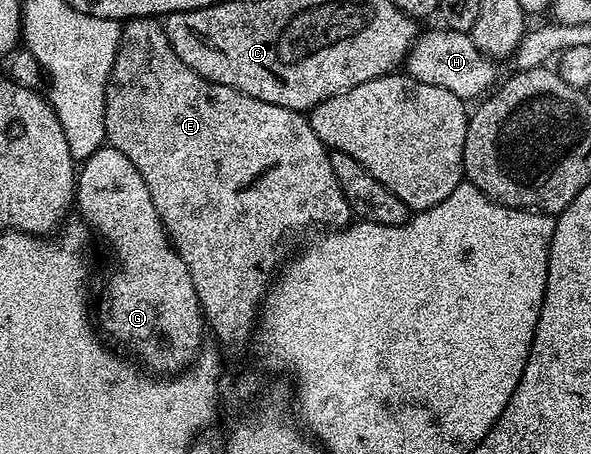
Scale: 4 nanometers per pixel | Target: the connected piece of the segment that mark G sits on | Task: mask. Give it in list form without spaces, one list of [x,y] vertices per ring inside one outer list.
[[[102,147],[86,157],[77,173],[77,213],[78,209],[90,232],[94,236],[96,233],[111,248],[111,257],[115,260],[115,270],[112,271],[111,278],[103,289],[103,298],[99,301],[98,328],[104,334],[107,332],[120,345],[120,350],[128,349],[132,353],[130,356],[152,374],[178,375],[183,370],[190,369],[204,348],[203,310],[199,307],[189,267],[185,267],[175,246],[171,244],[171,238],[167,236],[157,215],[157,207],[153,207],[149,187],[145,187],[145,179],[141,179],[137,167],[133,167],[133,163],[129,163],[129,159],[121,155],[121,151],[110,147]]]

